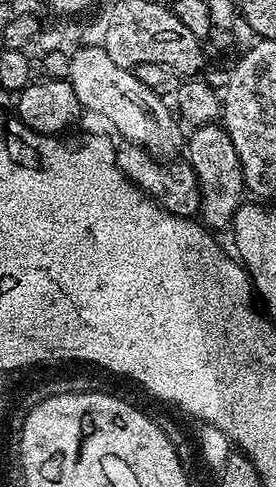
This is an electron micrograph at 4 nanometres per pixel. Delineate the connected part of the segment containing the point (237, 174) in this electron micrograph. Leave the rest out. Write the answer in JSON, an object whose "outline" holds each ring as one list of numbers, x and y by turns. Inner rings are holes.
{"outline":[[217,122,195,126,191,131,194,132,191,135,189,132,184,155,190,168,196,173,196,181,200,185,202,194,201,222,210,229,215,229,214,227,229,228,247,194,244,173,240,165,240,153,236,153,236,145,232,145,232,137,226,128]]}

